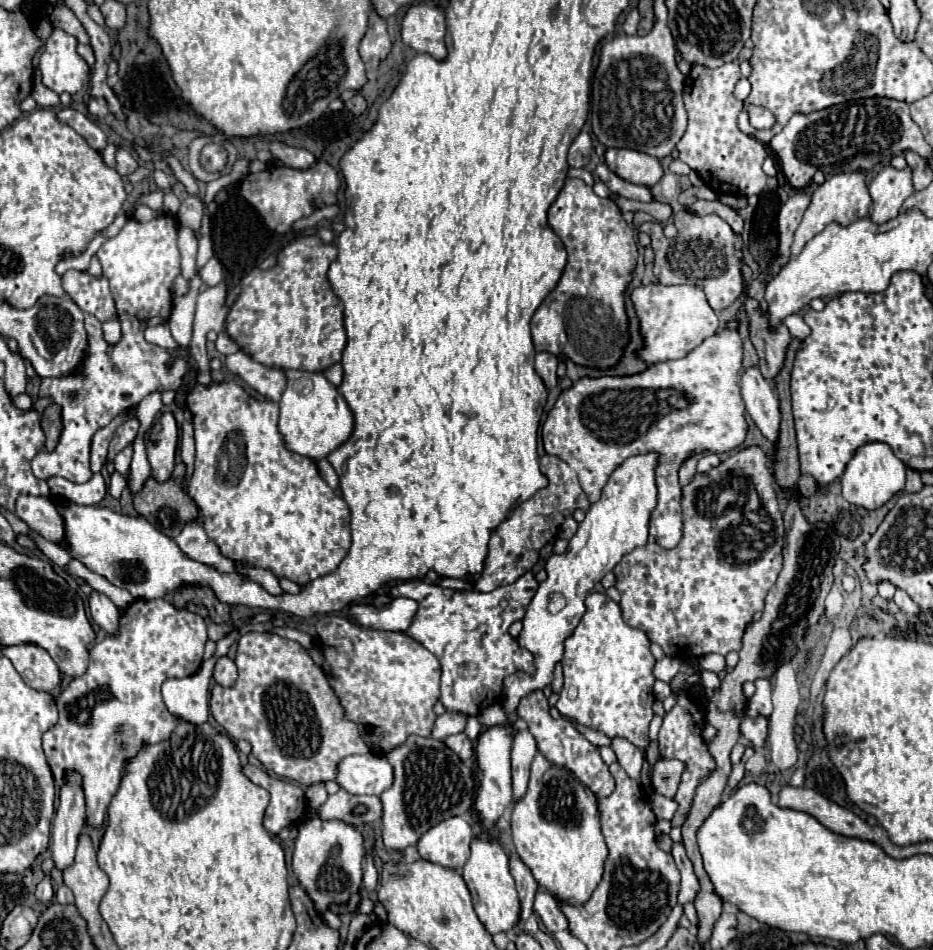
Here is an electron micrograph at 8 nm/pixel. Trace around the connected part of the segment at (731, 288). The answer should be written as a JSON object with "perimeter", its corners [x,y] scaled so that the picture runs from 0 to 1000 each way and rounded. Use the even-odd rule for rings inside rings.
{"perimeter":[[[728,221],[721,225],[726,238],[723,251],[711,248],[711,238],[706,234],[693,234],[687,238],[687,244],[693,244],[698,251],[698,261],[702,265],[702,291],[708,299],[749,299],[753,301],[758,316],[764,326],[775,326],[783,322],[796,307],[796,265],[790,261],[788,244],[771,227],[747,227],[743,223]]]}

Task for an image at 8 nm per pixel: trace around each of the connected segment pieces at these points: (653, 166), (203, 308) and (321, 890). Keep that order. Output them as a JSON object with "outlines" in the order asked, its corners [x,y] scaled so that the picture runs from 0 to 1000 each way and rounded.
{"outlines":[[[[653,156],[648,160],[648,171],[651,175],[666,185],[672,192],[678,194],[689,194],[689,196],[700,196],[708,189],[711,179],[704,166],[691,162],[691,160],[683,160],[683,158],[674,158],[674,156]]],[[[237,295],[233,301],[224,301],[222,305],[218,305],[211,314],[211,328],[209,328],[203,371],[213,385],[211,400],[220,404],[228,400],[224,394],[224,375],[220,371],[220,360],[222,360],[220,352],[224,347],[230,347],[230,349],[241,347],[241,337],[245,328],[241,322],[241,309],[243,309],[243,295]]],[[[333,825],[329,829],[331,848],[338,851],[338,857],[333,863],[329,863],[320,872],[320,880],[316,884],[314,895],[314,918],[320,926],[320,931],[327,935],[331,945],[338,949],[338,956],[342,960],[348,960],[353,952],[370,952],[376,941],[380,941],[387,933],[389,916],[387,907],[391,901],[389,895],[389,880],[383,872],[365,865],[365,863],[344,863],[340,857],[340,851],[346,848],[350,832],[346,825]]]]}

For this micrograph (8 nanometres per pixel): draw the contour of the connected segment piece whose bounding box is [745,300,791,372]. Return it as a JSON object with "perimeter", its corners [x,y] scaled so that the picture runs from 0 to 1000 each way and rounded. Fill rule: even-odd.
{"perimeter":[[[798,316],[798,326],[805,339],[805,358],[814,373],[814,389],[835,392],[841,383],[841,371],[848,360],[844,343],[837,341],[833,349],[824,349],[822,333],[814,328],[814,320],[809,316]]]}

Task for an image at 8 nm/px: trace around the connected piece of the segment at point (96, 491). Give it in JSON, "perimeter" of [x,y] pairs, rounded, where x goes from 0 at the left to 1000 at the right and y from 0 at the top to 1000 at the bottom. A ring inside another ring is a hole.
{"perimeter":[[[100,499],[100,503],[91,509],[78,509],[63,501],[50,503],[50,509],[57,522],[68,522],[80,531],[106,531],[115,522],[113,503],[108,499]]]}

